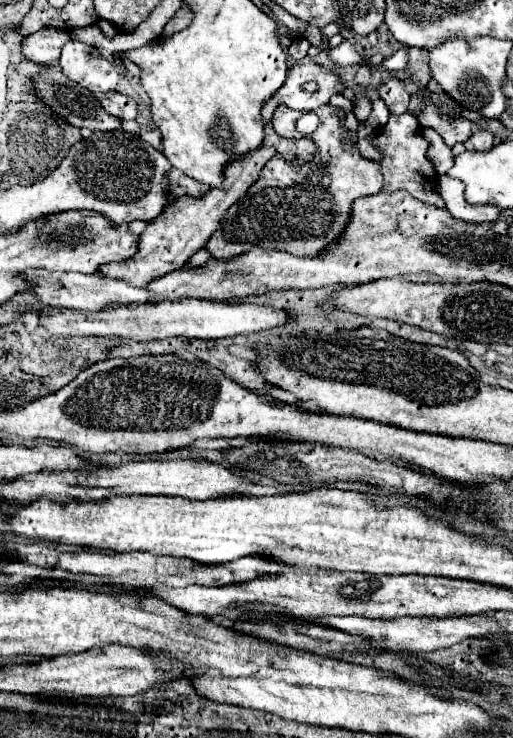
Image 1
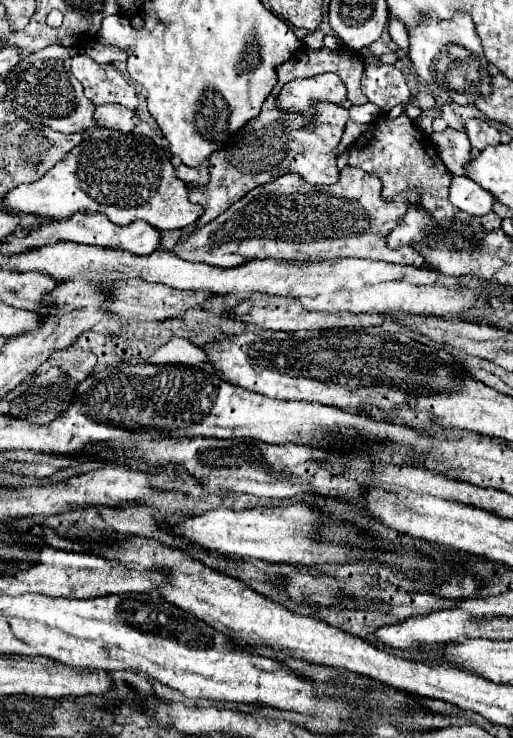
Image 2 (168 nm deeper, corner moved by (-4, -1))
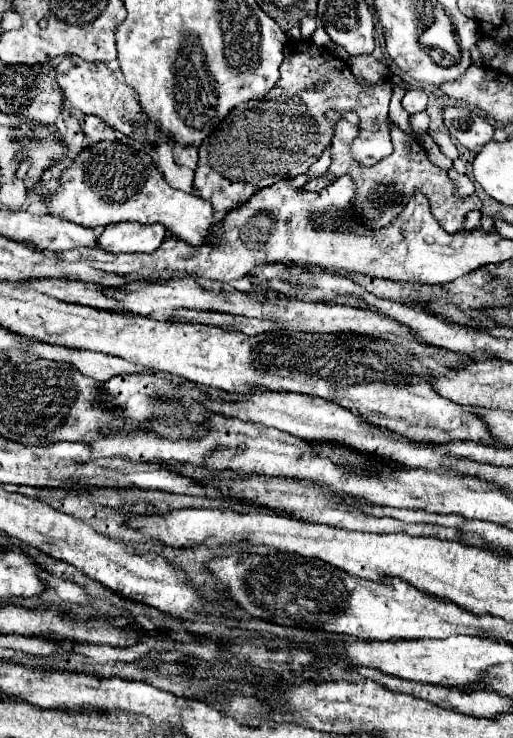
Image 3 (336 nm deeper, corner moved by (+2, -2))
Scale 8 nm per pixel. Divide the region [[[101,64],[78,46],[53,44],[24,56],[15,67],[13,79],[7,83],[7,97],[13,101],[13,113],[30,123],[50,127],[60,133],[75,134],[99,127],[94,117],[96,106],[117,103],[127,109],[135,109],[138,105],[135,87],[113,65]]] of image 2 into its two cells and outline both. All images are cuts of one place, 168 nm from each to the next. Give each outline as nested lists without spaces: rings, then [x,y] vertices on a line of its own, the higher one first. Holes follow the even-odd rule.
[[[78,46],[44,47],[32,55],[24,56],[23,61],[15,67],[13,79],[7,83],[7,97],[13,101],[13,113],[26,121],[50,127],[60,133],[75,134],[92,127],[99,127],[94,113],[96,106],[85,97],[81,83],[70,69],[71,58],[81,51]]]
[[[82,51],[71,58],[71,72],[81,83],[85,97],[95,106],[117,103],[135,109],[138,105],[135,87],[113,65],[101,64]]]

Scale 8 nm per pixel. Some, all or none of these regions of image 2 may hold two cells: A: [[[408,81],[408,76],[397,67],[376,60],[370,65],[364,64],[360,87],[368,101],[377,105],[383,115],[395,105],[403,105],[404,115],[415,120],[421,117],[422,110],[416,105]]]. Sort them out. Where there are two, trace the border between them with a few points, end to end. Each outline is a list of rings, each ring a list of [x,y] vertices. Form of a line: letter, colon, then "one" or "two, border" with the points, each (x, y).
A: one

